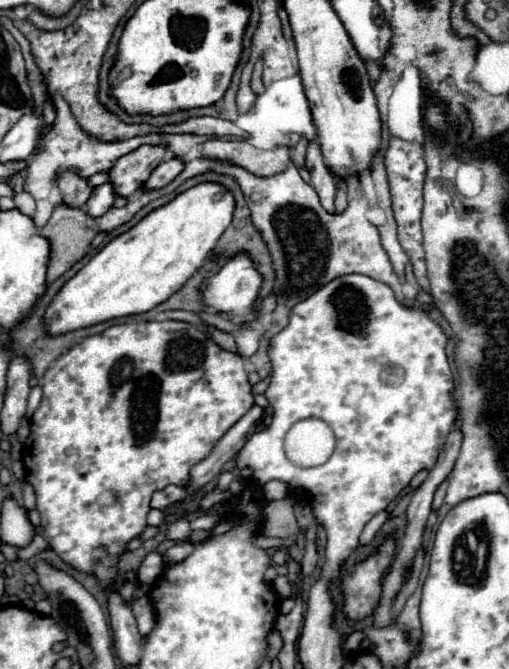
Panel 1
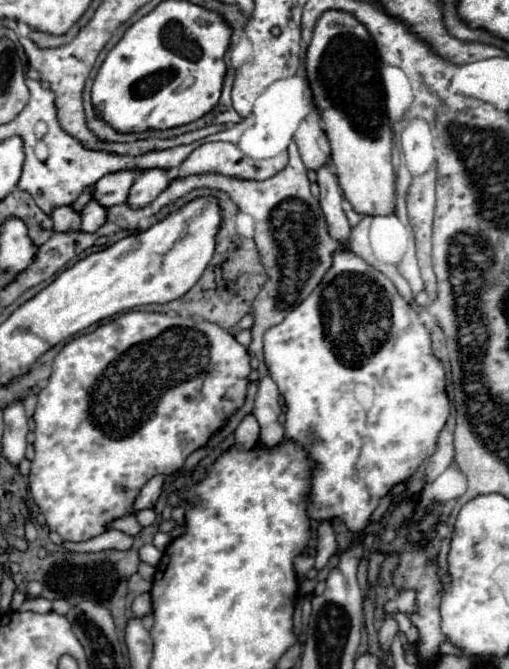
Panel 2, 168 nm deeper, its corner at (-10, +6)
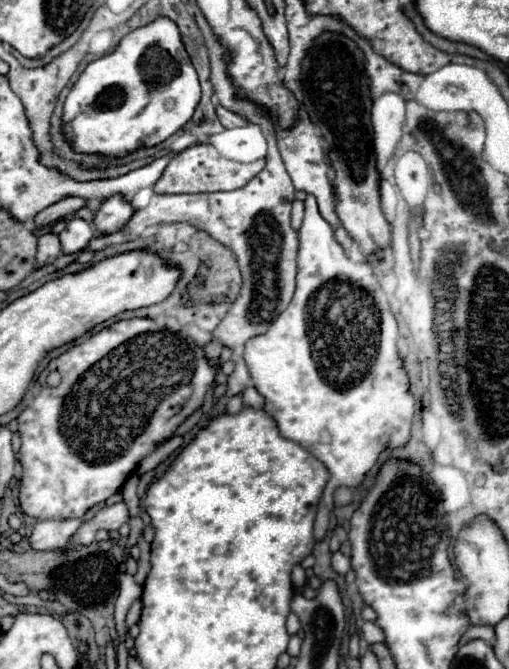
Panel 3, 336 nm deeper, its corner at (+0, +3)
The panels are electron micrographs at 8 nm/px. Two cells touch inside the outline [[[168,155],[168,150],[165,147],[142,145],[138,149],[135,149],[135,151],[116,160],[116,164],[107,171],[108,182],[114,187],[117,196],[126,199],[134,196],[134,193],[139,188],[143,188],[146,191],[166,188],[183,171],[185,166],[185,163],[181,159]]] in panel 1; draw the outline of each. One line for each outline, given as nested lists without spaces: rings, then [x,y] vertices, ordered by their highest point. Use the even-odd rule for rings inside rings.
[[[142,145],[116,160],[116,164],[107,171],[108,182],[117,196],[129,199],[168,155],[165,147]]]
[[[168,156],[163,163],[159,163],[152,174],[141,186],[143,190],[152,191],[166,188],[175,177],[183,171],[185,163],[177,157]]]

